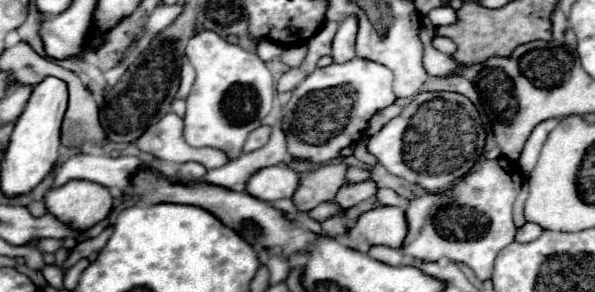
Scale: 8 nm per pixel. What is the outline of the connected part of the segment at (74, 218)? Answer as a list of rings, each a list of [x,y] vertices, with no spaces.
[[[72,179],[60,187],[52,187],[44,195],[48,213],[58,217],[78,231],[94,227],[98,221],[106,219],[112,209],[110,189],[100,183],[90,183],[86,179]]]

